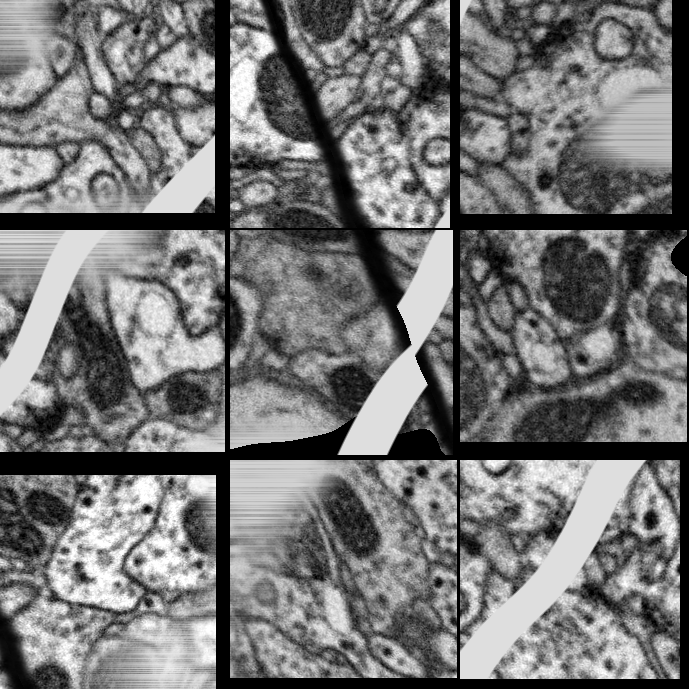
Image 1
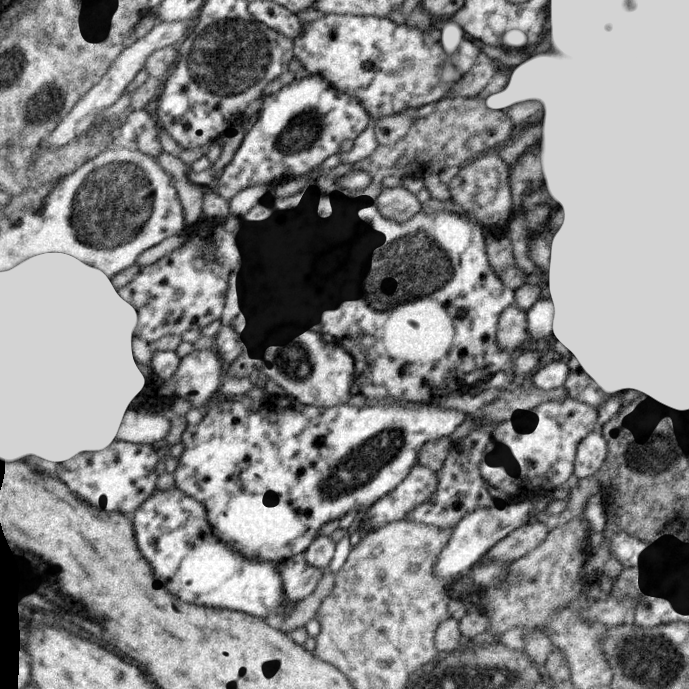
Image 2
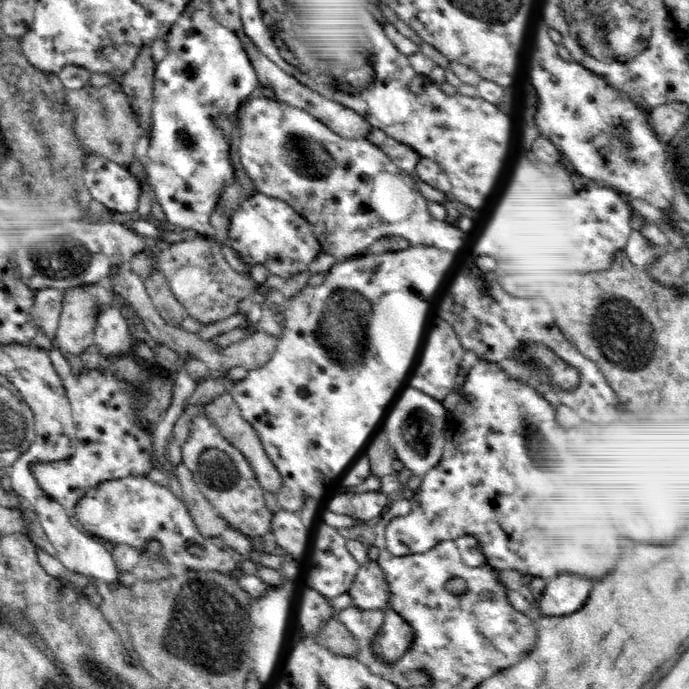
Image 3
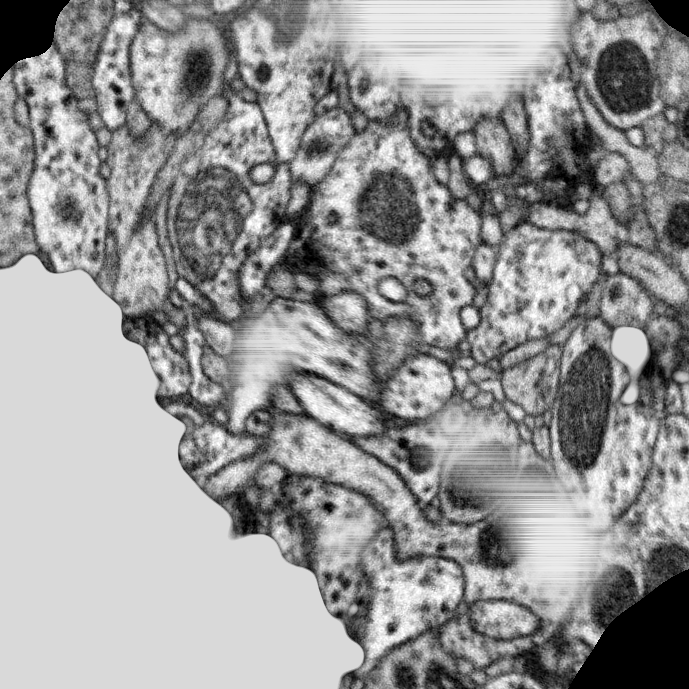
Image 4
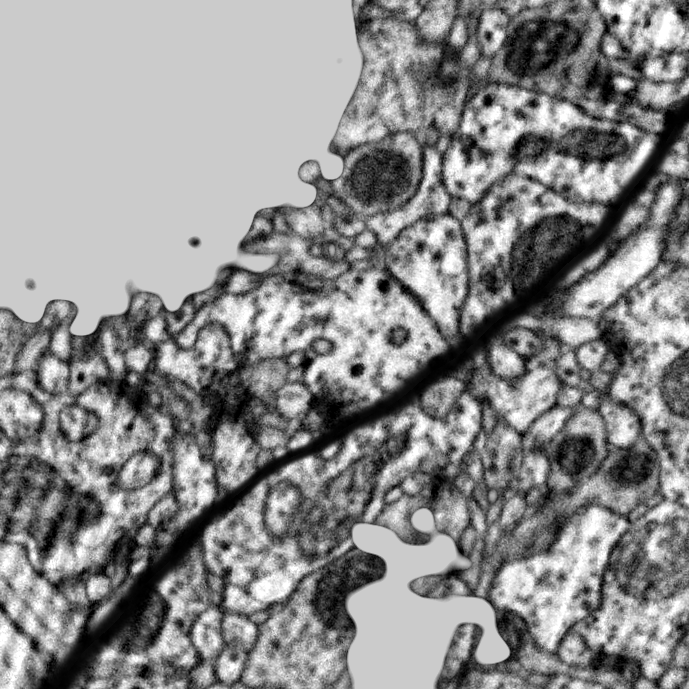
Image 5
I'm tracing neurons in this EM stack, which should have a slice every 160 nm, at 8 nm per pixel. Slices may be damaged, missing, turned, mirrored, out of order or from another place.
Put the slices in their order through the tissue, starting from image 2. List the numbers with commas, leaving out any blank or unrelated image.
2, 3, 5, 1, 4

